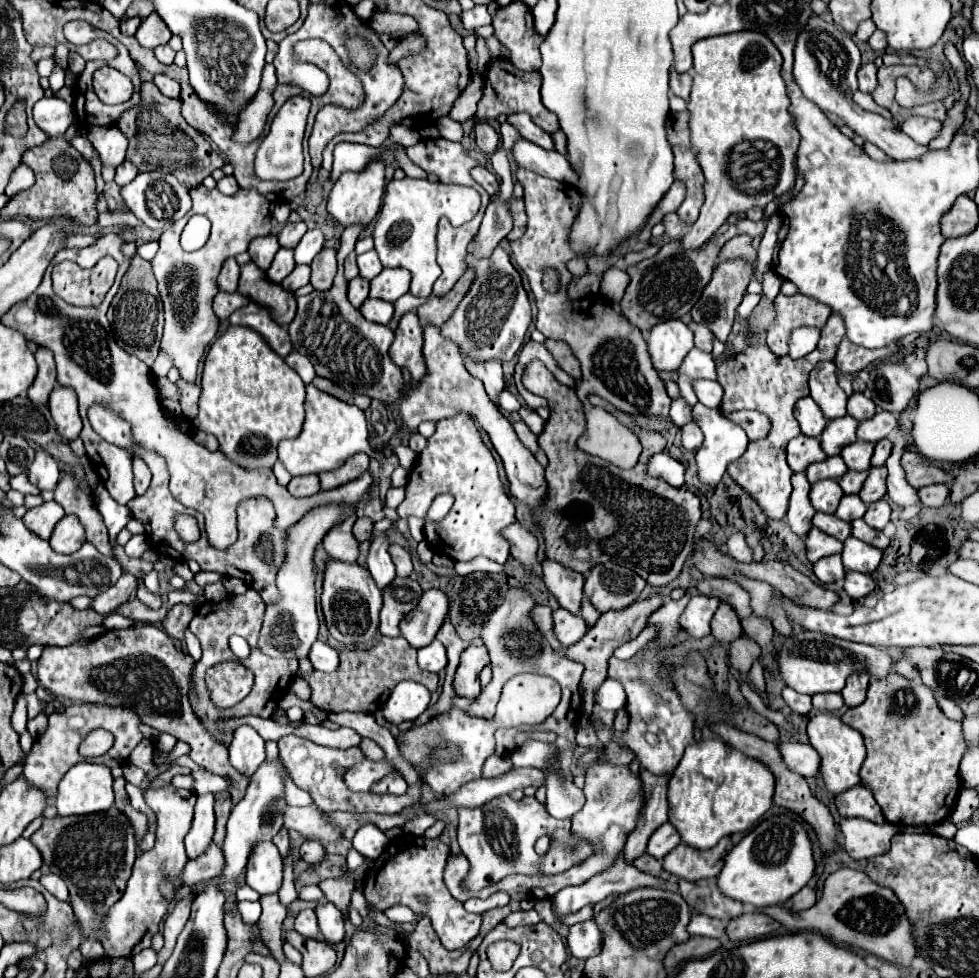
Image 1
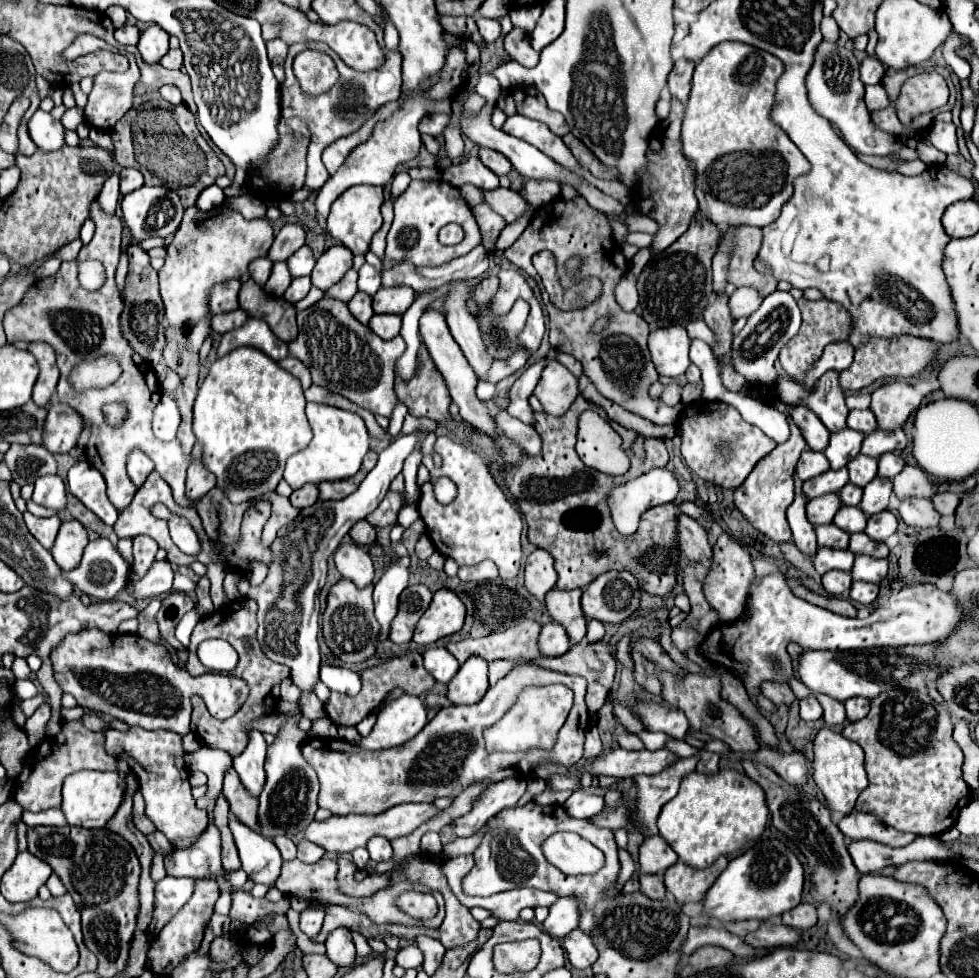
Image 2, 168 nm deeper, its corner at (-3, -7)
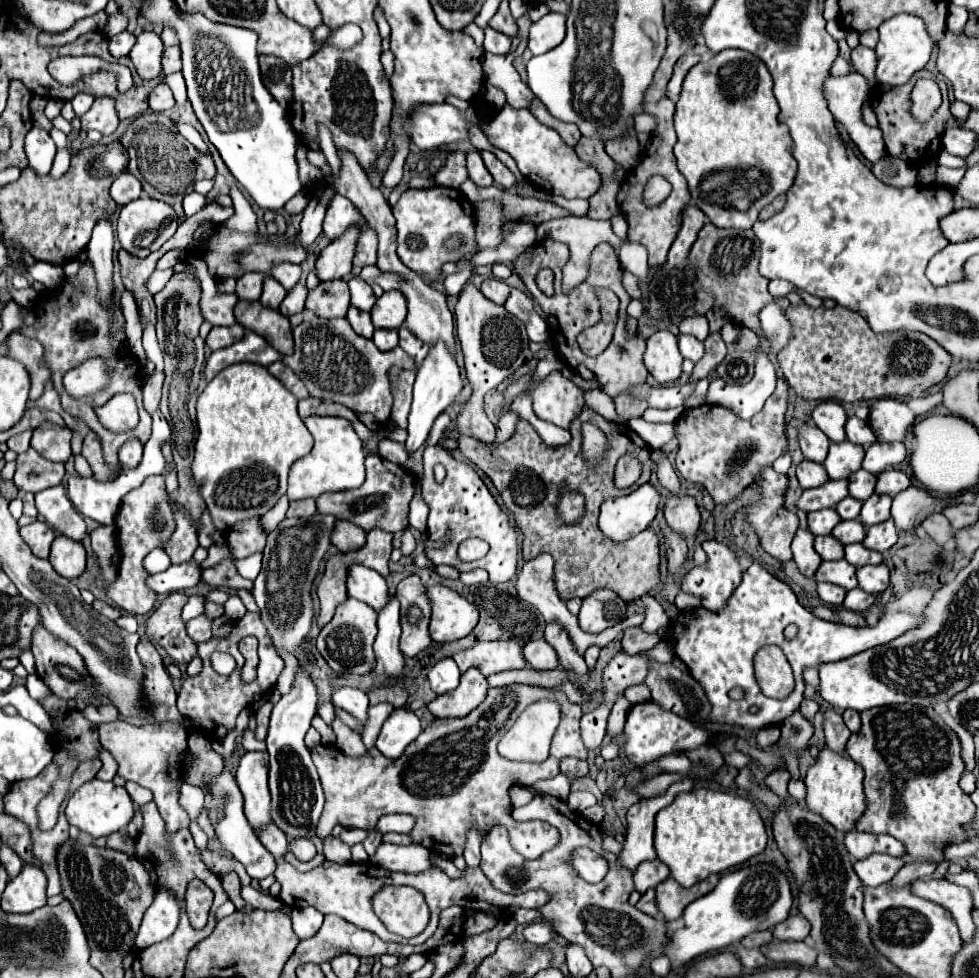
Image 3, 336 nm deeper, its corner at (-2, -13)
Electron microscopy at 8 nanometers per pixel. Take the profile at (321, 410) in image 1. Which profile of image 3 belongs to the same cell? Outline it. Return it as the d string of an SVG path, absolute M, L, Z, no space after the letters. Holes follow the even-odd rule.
M310 416L304 418L304 424L314 436L314 448L308 456L292 464L288 474L288 500L318 498L324 492L340 492L362 486L366 450L352 424L338 416Z

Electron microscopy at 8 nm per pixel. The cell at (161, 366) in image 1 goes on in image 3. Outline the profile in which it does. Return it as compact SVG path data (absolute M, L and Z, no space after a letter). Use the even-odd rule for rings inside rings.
M192 256L190 262L198 270L198 278L202 280L202 298L200 298L200 312L206 322L212 326L232 326L234 320L234 304L238 302L236 294L224 294L218 292L216 280L210 278L210 274L204 270L204 262L198 256Z

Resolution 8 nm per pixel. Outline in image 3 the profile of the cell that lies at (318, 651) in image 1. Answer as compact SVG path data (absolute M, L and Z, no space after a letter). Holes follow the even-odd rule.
M338 688L332 692L332 702L334 706L346 710L348 714L356 716L362 724L366 720L366 710L368 710L368 696L360 688Z

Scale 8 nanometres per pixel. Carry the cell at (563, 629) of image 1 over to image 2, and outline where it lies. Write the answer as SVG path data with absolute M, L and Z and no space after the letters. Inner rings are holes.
M549 622L541 628L537 646L543 656L561 656L563 652L569 650L567 632L563 632L563 628L559 628L559 624Z

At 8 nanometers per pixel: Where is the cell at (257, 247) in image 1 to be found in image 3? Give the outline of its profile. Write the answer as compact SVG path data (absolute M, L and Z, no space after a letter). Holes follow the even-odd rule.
M246 272L244 276L238 278L238 286L236 286L238 298L240 300L260 300L262 282L264 282L262 272Z

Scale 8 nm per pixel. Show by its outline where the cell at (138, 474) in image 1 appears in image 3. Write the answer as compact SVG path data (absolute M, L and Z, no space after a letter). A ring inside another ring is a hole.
M128 440L120 448L120 464L126 470L134 470L142 460L142 444L138 440Z

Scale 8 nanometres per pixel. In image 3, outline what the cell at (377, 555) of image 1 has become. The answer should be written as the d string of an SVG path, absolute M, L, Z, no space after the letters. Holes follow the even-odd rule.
M390 594L388 604L378 612L378 636L374 642L376 674L398 676L404 666L404 656L398 648L400 638L400 606L398 598Z

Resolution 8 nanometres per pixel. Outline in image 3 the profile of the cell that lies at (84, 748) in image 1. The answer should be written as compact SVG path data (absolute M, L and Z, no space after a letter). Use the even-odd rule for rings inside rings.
M114 720L108 724L98 724L98 734L100 734L100 744L106 750L110 750L110 754L118 762L118 776L152 790L158 812L166 822L166 830L178 832L180 828L188 828L190 816L178 802L180 782L170 772L170 762L168 762L172 754L180 754L184 750L188 732L182 726L172 722L162 722L162 724L150 722L144 726L134 726L134 724L128 724L126 720Z

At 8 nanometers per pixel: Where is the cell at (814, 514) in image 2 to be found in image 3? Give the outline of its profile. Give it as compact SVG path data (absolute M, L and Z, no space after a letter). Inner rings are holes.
M834 508L808 512L808 530L814 536L824 536L824 534L832 532L832 528L838 524L838 520L840 520L840 516Z

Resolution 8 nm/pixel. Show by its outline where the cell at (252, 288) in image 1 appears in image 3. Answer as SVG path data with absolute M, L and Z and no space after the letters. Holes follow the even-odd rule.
M240 300L234 308L234 316L238 324L266 338L266 342L270 342L282 356L292 354L294 350L292 326L290 326L290 320L282 316L278 310L270 310L260 302Z

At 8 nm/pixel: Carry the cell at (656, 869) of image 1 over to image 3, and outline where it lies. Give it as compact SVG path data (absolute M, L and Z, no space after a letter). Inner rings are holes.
M650 888L650 890L646 890L646 892L642 894L642 898L638 900L636 908L638 908L638 910L642 910L642 912L646 912L646 914L650 914L650 916L658 916L658 906L656 906L656 892L654 892L652 888Z

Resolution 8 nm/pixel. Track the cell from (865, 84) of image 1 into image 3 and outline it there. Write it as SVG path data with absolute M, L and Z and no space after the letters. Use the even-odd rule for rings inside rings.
M864 46L854 48L854 50L852 50L852 64L854 64L856 72L860 72L860 74L868 80L870 88L874 88L874 86L876 86L876 74L874 74L876 54L874 54L874 50L864 48Z

